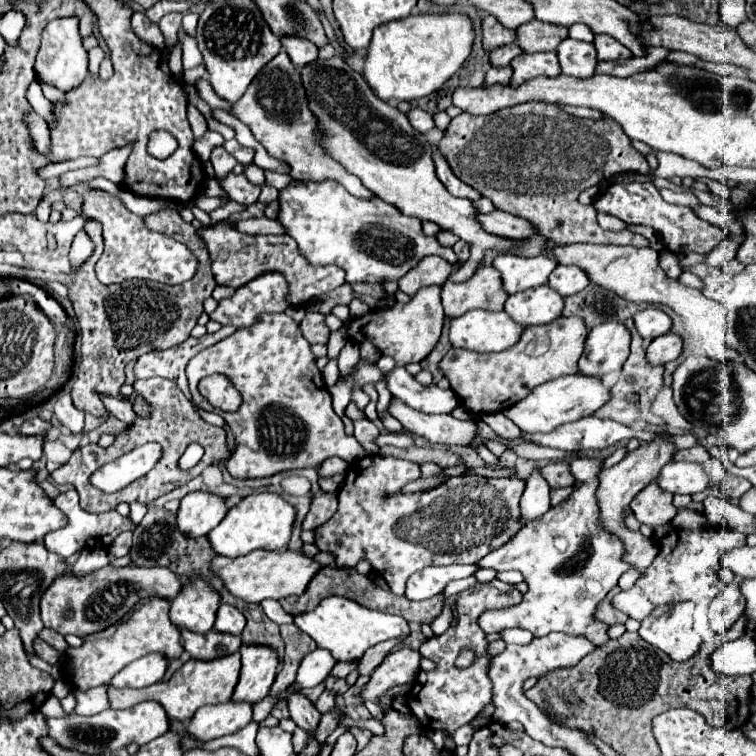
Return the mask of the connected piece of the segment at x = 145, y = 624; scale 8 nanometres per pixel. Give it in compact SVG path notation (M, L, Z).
M150 598L142 608L138 608L122 626L118 626L116 634L110 640L96 640L96 642L84 642L80 648L68 648L66 650L66 664L64 674L70 678L74 690L90 690L100 684L108 684L116 672L120 672L126 664L134 662L136 658L142 658L150 652L160 652L168 660L180 658L184 652L182 640L180 640L180 628L170 622L168 618L170 602L166 598Z

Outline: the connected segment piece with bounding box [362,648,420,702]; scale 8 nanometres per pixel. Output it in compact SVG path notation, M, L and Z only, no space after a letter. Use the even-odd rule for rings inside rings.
M402 648L402 650L390 652L384 658L384 662L374 670L370 682L366 684L366 688L362 692L362 700L378 702L380 694L384 694L388 688L406 684L406 682L414 682L420 672L418 662L420 662L418 650Z

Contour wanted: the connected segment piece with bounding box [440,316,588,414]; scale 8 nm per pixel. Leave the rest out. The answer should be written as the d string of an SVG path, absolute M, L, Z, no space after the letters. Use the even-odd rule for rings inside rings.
M560 316L550 324L524 328L524 334L516 346L506 352L480 354L462 348L452 348L440 362L444 376L450 380L452 390L460 396L466 410L474 414L504 412L522 398L526 398L536 386L578 372L578 358L584 352L586 326L578 316Z

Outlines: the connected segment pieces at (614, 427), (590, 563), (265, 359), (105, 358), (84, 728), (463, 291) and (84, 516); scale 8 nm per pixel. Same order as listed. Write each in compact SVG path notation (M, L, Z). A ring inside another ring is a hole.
M586 416L576 422L568 422L558 426L546 434L528 434L522 432L522 438L530 444L550 446L560 450L602 450L620 440L636 438L642 446L656 438L650 432L635 432L632 428L614 422L614 420L600 420L596 416Z
M574 458L570 460L570 472L580 484L568 500L550 508L544 516L528 522L510 542L476 562L480 568L492 570L520 570L528 582L528 592L518 606L504 610L488 610L480 616L480 628L490 632L502 632L506 628L524 628L534 636L546 636L548 632L564 632L570 636L584 636L594 646L602 646L608 636L608 626L594 622L594 610L598 602L618 584L618 578L632 568L622 562L624 544L614 534L598 526L598 504L594 490L598 486L602 458Z
M260 314L252 326L238 328L232 336L218 344L198 352L186 366L188 386L192 400L198 408L219 414L232 430L236 450L226 460L226 468L234 478L264 478L282 470L312 468L322 464L330 456L338 456L346 462L354 462L364 454L364 448L354 436L344 434L342 420L332 410L332 398L326 390L322 372L316 368L316 358L310 350L308 340L300 332L300 324L288 314ZM212 374L224 374L240 392L242 404L236 412L225 412L213 408L202 394L198 394L198 382Z
M162 210L158 214L150 214L144 218L144 222L150 230L168 234L174 240L186 244L198 258L200 264L198 274L190 282L178 286L138 284L138 282L104 286L98 282L94 272L94 266L104 248L102 226L98 226L98 222L94 220L86 220L84 230L90 236L90 240L96 244L96 250L92 258L72 274L74 284L70 286L70 300L82 330L82 358L80 358L80 366L76 368L70 380L70 392L74 406L94 416L108 416L98 394L104 392L108 396L118 398L118 390L124 384L124 364L128 364L128 358L138 358L146 354L150 350L150 342L154 342L154 350L182 344L190 336L190 330L196 326L200 314L204 312L202 302L216 288L216 280L210 270L210 254L206 250L204 240L196 234L196 228L192 224L186 224L176 210ZM108 298L124 298L124 304L120 304L120 300L108 300Z
M144 700L138 706L126 708L126 710L104 710L90 718L80 718L78 714L68 714L66 718L48 718L50 726L50 738L54 738L60 746L82 750L86 754L100 754L100 752L116 752L118 748L126 748L128 744L144 746L150 740L162 736L170 728L170 718L166 716L166 710L154 702Z
M494 266L480 268L470 280L442 286L442 308L448 318L466 314L468 310L502 310L508 294L502 288L500 272Z
M68 490L68 492L56 496L56 498L54 498L54 504L68 516L68 524L66 524L62 530L56 530L56 532L46 534L46 536L44 536L44 546L46 546L50 552L54 552L54 554L58 554L58 556L62 556L62 558L72 556L72 554L80 552L80 550L86 548L86 546L108 546L108 544L114 542L114 538L116 538L118 534L136 528L136 524L134 524L130 518L120 516L116 510L104 512L104 514L90 514L90 512L82 510L80 504L78 504L78 492L76 492L76 490Z

